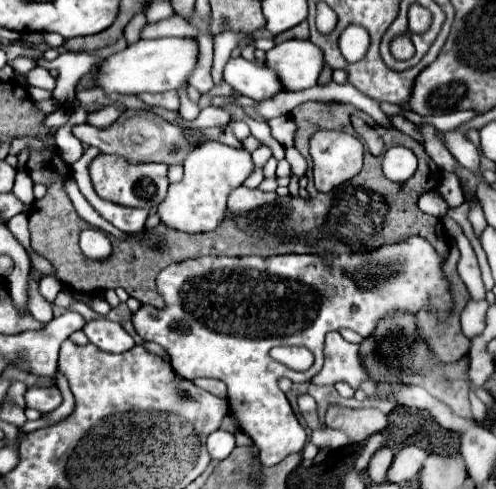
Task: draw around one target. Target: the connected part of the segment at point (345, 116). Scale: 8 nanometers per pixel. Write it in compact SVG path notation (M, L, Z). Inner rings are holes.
M307 101L297 105L291 111L293 121L297 123L295 133L295 147L301 151L301 155L309 157L309 137L319 129L333 129L333 131L345 131L355 135L355 129L351 127L351 117L357 115L357 109L353 105L337 103L337 101Z

